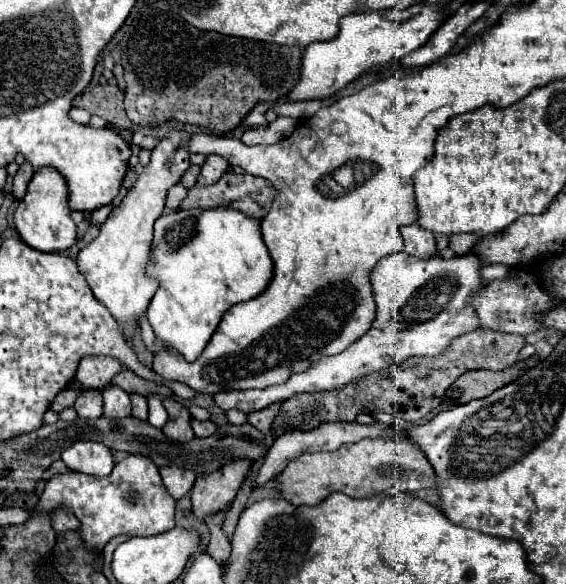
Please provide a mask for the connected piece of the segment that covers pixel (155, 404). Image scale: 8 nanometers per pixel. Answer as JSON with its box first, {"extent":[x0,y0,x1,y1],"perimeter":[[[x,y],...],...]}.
{"extent":[147,396,167,428],"perimeter":[[[147,396],[147,402],[149,402],[149,422],[157,428],[163,428],[163,424],[167,422],[167,412],[165,412],[161,400]]]}

